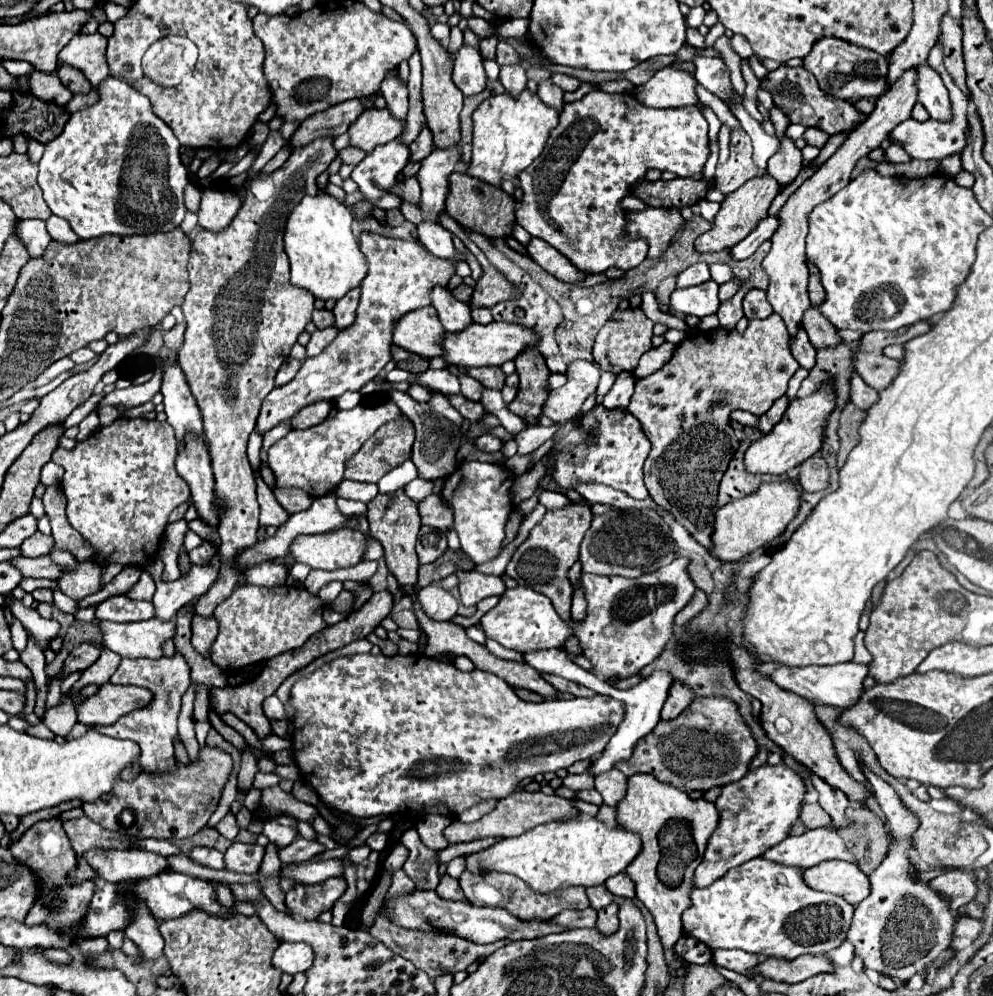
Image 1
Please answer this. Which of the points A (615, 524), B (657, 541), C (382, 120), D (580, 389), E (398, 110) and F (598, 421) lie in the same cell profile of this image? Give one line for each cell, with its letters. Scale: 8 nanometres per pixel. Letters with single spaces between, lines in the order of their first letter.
A B
C
D
E
F

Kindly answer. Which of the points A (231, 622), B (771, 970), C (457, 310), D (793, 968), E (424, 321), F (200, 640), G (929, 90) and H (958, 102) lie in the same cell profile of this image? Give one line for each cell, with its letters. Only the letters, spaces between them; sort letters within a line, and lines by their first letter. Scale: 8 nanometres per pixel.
A
B D
C
E
F
G
H

